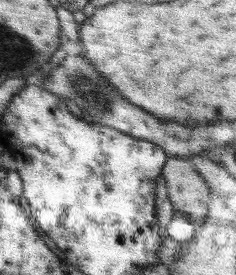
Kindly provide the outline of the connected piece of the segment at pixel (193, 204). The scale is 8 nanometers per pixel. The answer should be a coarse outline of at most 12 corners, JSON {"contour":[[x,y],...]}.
{"contour":[[169,155],[161,174],[174,209],[208,213],[210,187],[186,159]]}

